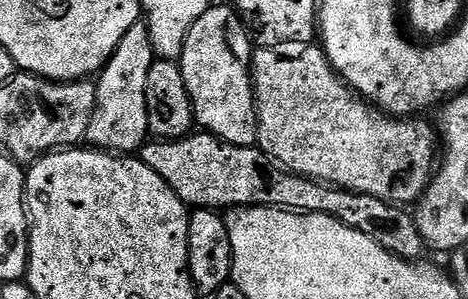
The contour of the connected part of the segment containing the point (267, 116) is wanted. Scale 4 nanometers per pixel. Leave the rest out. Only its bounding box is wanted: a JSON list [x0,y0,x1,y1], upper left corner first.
[253,43,439,207]

